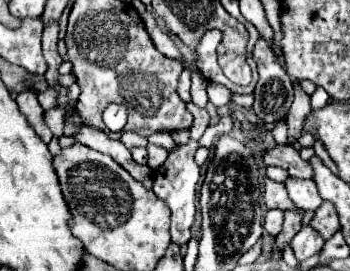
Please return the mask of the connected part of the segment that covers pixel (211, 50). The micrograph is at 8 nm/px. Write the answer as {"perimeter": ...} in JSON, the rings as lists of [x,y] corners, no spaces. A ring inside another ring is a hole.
{"perimeter":[[[251,24],[247,25],[246,28],[250,30],[250,34],[252,34],[252,38],[249,38],[247,44],[247,62],[252,68],[253,79],[248,87],[234,85],[232,81],[228,81],[228,79],[224,77],[224,73],[222,73],[217,59],[217,47],[222,38],[222,34],[219,30],[213,29],[206,31],[206,33],[202,35],[202,39],[198,41],[198,47],[194,49],[194,53],[196,53],[196,65],[198,65],[200,73],[202,73],[202,77],[208,79],[208,81],[212,81],[212,83],[226,85],[232,93],[252,93],[259,79],[257,65],[253,60],[253,49],[255,43],[258,41],[259,33]]]}

